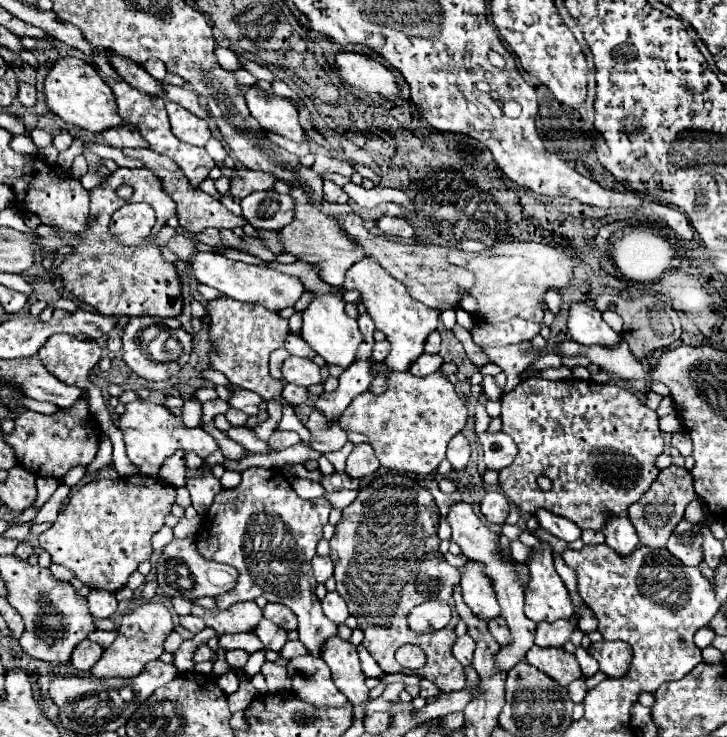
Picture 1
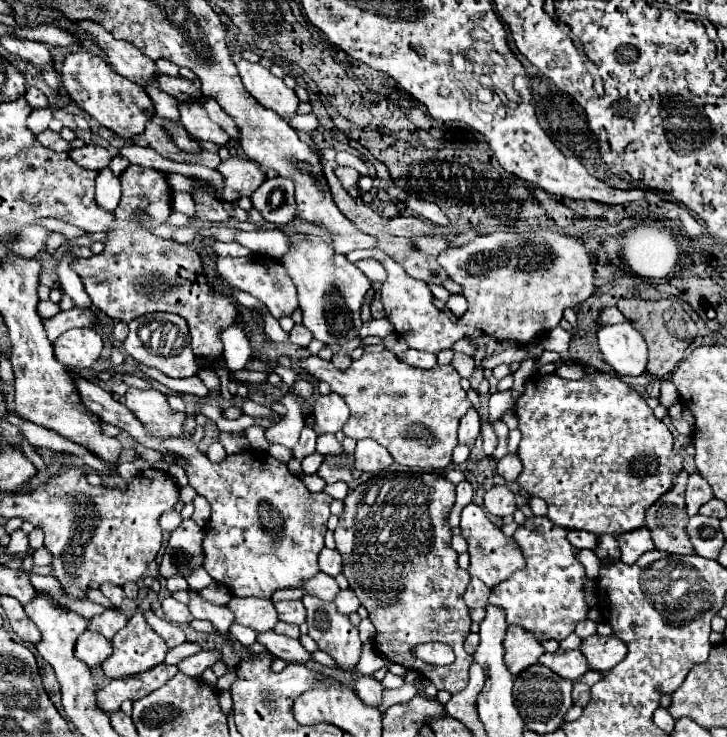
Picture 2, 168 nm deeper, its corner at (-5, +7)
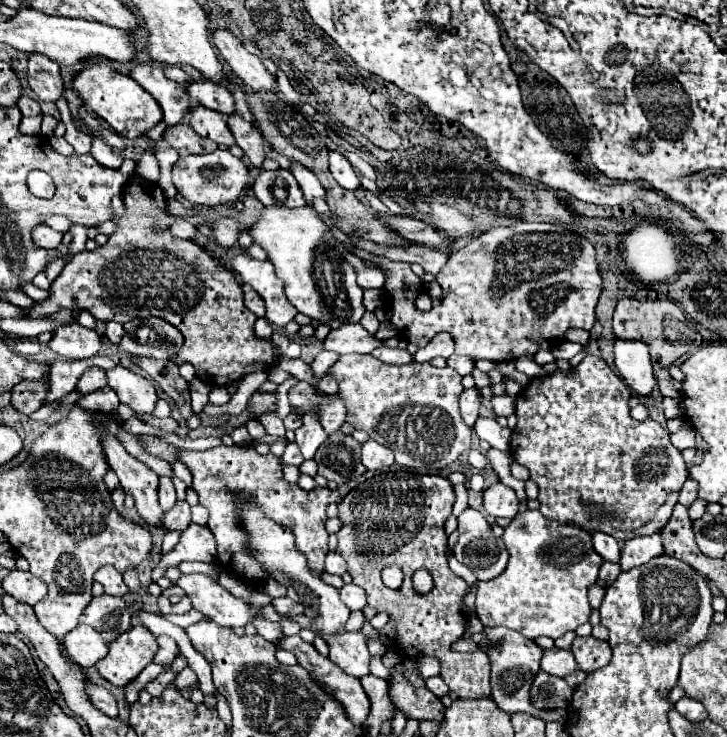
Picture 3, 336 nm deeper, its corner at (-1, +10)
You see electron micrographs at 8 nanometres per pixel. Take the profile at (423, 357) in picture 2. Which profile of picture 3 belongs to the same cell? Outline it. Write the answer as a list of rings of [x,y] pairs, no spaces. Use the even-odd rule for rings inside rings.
[[[380,346],[378,350],[372,352],[372,356],[386,362],[386,364],[408,364],[408,362],[412,362],[412,354],[408,350],[398,350],[398,348],[388,348],[388,346]]]

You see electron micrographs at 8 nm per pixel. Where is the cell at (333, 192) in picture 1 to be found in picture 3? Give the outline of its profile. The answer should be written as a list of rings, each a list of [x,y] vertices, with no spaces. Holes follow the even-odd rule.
[[[330,152],[330,172],[336,178],[336,182],[346,190],[356,190],[360,186],[358,174],[354,172],[352,164],[338,152]]]

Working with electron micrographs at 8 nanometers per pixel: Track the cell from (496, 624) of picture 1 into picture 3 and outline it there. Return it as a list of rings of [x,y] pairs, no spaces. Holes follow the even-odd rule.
[[[486,626],[484,634],[490,642],[490,648],[486,650],[488,658],[490,658],[490,666],[492,666],[492,674],[490,674],[490,684],[492,684],[492,700],[498,704],[500,710],[514,714],[514,712],[530,712],[534,714],[534,706],[530,700],[530,688],[532,682],[540,670],[540,658],[542,658],[542,650],[534,644],[534,640],[524,638],[522,634],[518,634],[516,630],[504,628],[504,626]]]

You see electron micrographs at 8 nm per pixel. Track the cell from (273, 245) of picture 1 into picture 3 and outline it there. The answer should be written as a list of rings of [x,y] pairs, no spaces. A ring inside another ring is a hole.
[[[182,124],[182,126],[174,126],[174,128],[166,130],[164,138],[170,142],[170,146],[174,146],[178,150],[180,156],[210,154],[210,152],[218,150],[216,142],[210,142],[210,140],[202,138],[200,134],[196,134],[190,124]]]

